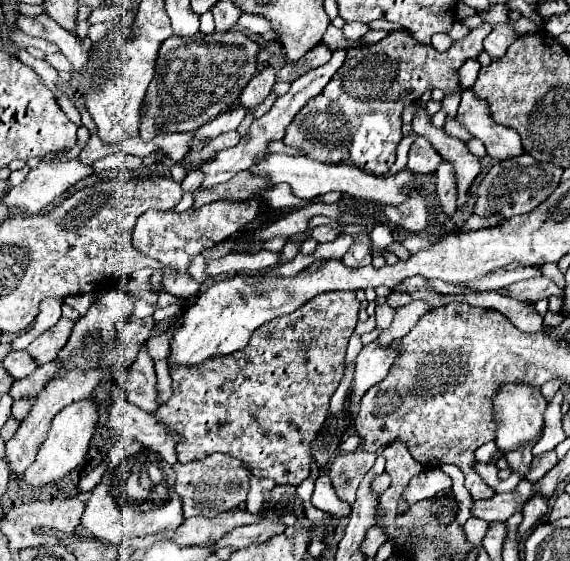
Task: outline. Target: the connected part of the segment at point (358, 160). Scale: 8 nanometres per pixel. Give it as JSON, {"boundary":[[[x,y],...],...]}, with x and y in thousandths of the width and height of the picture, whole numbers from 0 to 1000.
{"boundary":[[[847,41],[844,48],[826,52],[826,59],[809,73],[798,73],[791,87],[781,94],[763,91],[756,80],[728,77],[725,62],[711,52],[682,55],[682,62],[658,80],[609,87],[609,105],[598,127],[591,127],[581,148],[570,152],[570,162],[563,162],[563,169],[553,169],[549,176],[542,176],[542,184],[535,184],[535,191],[528,191],[528,198],[514,209],[514,219],[507,219],[507,226],[500,230],[496,255],[525,266],[532,276],[556,283],[563,291],[584,291],[584,294],[609,291],[661,312],[682,308],[686,294],[693,291],[696,258],[707,248],[704,201],[711,187],[721,184],[725,176],[735,176],[746,162],[760,159],[774,159],[784,173],[809,166],[802,119],[809,119],[819,105],[840,98],[840,91],[847,87],[847,70],[858,62],[858,55],[861,45]]]}

